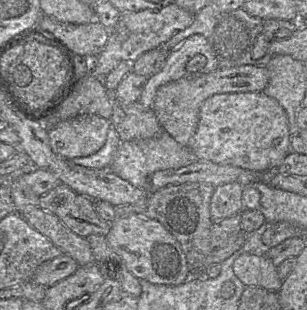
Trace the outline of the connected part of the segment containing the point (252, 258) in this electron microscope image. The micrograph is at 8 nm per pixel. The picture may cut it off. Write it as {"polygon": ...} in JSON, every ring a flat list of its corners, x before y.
{"polygon":[[242,254,234,261,233,271,246,287,256,286,278,292,283,283,278,268,266,256]]}

